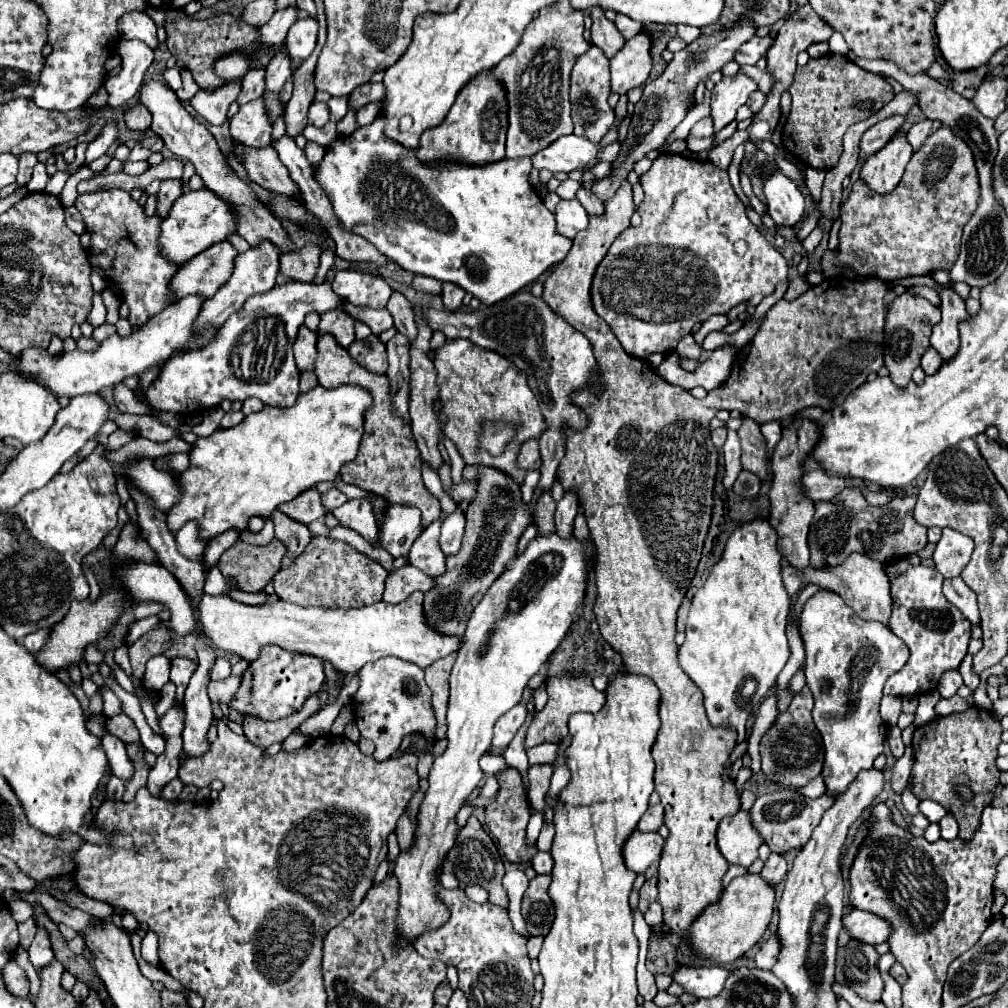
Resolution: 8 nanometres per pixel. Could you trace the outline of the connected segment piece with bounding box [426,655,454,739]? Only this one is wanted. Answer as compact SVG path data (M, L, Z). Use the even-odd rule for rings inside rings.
M454 655L432 663L426 669L426 683L432 691L432 707L436 717L436 739L444 739L446 733L446 705L448 705L448 677L454 665Z

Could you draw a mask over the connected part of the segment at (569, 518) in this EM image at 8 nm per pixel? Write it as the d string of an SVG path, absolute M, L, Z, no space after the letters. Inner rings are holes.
M570 489L556 503L556 533L560 533L560 537L570 537L576 513L578 513L578 493Z

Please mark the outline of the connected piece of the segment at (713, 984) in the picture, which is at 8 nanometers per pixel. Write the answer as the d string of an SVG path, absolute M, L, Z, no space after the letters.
M710 965L710 967L678 967L672 973L672 979L684 987L686 993L694 997L716 997L724 987L728 969Z

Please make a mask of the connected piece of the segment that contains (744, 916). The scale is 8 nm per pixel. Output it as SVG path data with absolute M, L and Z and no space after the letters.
M746 873L742 877L736 877L724 889L720 901L716 905L710 905L690 927L692 949L700 957L714 959L718 963L730 963L742 957L764 937L772 921L774 901L776 901L776 889L766 879L762 879L762 875Z

